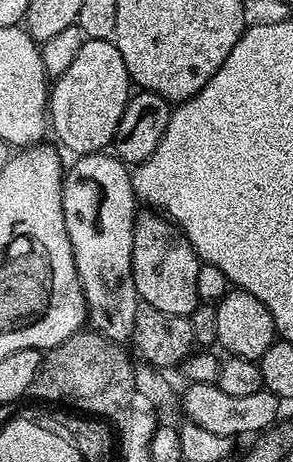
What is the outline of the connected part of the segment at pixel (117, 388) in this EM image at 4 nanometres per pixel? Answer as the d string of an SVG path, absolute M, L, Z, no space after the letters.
M83 328L43 355L31 395L48 402L68 404L74 407L71 409L96 418L113 420L122 414L124 416L131 411L137 393L135 367L124 350L101 333Z

